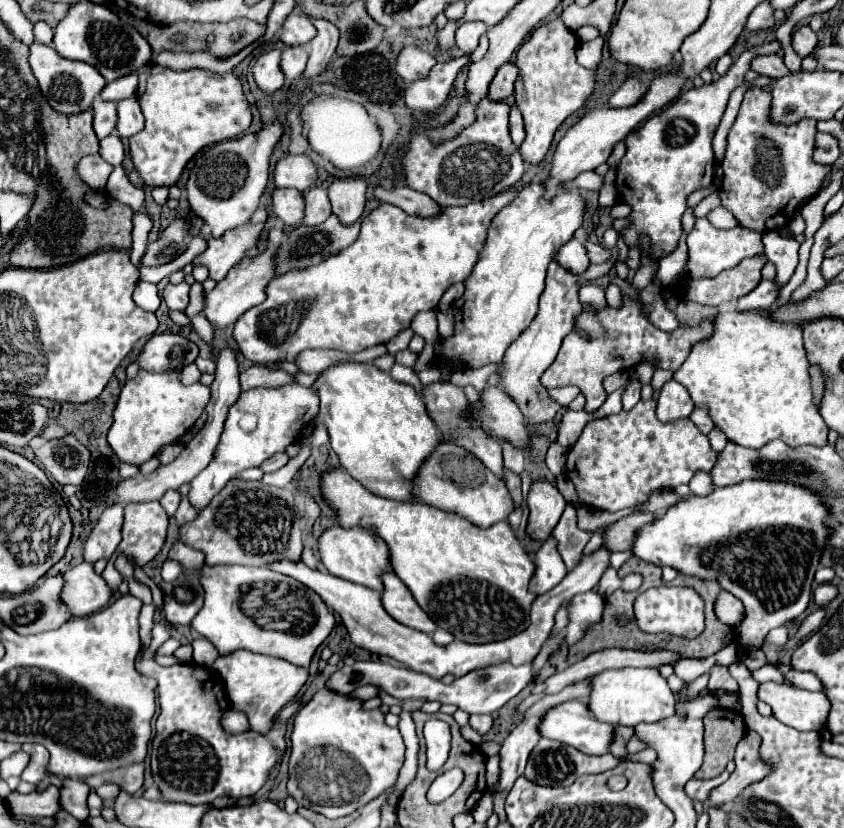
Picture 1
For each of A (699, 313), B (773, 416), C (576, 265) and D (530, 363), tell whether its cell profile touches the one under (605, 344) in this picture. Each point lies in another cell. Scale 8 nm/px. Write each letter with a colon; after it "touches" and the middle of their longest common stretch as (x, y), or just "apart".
A: touches (698, 324)
B: touches (694, 344)
C: apart
D: touches (553, 361)

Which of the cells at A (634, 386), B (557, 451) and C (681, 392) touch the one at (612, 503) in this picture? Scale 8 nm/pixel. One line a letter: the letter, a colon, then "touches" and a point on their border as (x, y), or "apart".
A: touches (631, 407)
B: touches (566, 460)
C: touches (668, 420)

